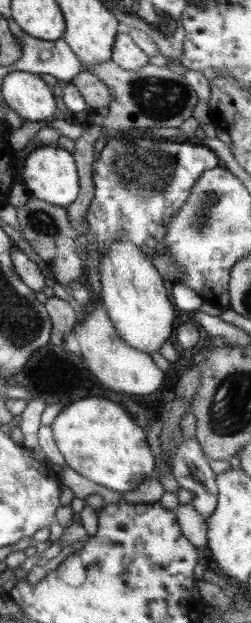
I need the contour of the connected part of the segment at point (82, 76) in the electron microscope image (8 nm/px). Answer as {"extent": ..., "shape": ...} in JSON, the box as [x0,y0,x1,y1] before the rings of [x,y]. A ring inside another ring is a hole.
{"extent":[71,70,113,112],"shape":[[[81,70],[74,76],[71,83],[84,97],[89,110],[92,112],[104,108],[104,106],[109,106],[112,102],[113,96],[108,86],[87,70]]]}

